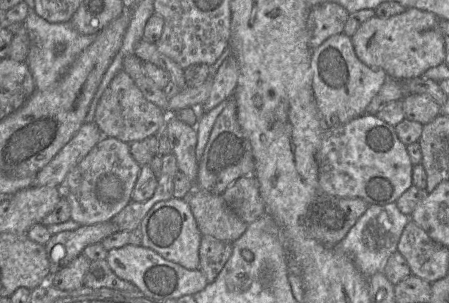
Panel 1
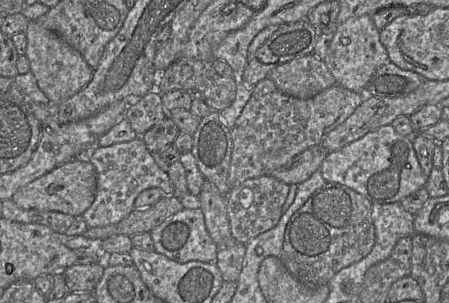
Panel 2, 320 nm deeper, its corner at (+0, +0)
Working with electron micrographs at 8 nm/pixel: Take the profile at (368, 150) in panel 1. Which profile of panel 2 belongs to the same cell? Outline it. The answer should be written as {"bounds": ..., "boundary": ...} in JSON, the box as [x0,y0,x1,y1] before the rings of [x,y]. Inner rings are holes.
{"bounds":[319,124,427,203],"boundary":[[[391,124],[382,126],[341,149],[328,153],[319,170],[326,182],[347,186],[372,203],[400,202],[424,187],[427,181],[411,138],[397,133]]]}

